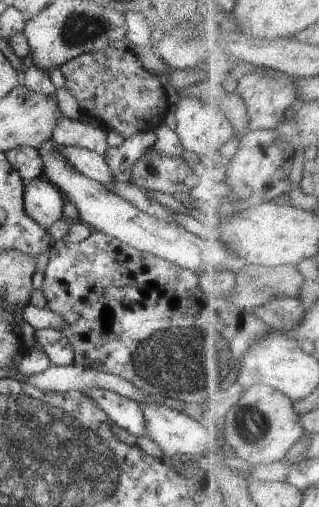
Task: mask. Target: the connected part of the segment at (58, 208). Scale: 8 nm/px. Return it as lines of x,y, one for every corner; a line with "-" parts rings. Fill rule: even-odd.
41,177
24,183
22,199
25,214
43,228
49,228
64,217
65,200
61,191

